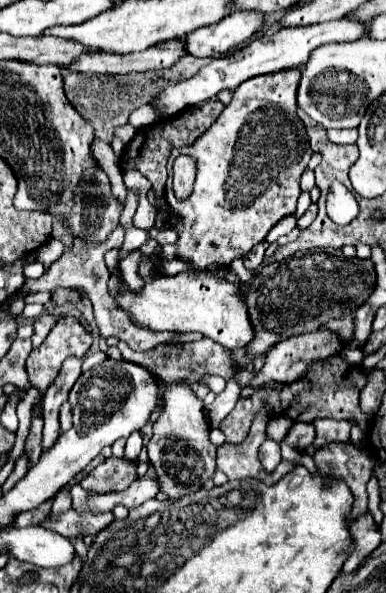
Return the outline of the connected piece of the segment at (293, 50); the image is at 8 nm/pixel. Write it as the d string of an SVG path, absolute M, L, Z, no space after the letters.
M336 19L336 21L328 21L324 25L310 25L308 29L280 29L272 35L264 35L260 39L254 39L252 43L238 49L236 53L214 59L210 65L202 67L190 79L182 79L178 83L166 85L156 97L152 97L150 103L158 107L160 119L168 119L188 107L198 107L200 103L210 101L222 89L234 91L240 83L252 79L252 77L300 67L300 65L304 65L304 61L308 61L308 53L312 53L312 49L316 49L320 45L340 43L340 41L356 41L362 35L364 35L364 23L350 21L350 19Z

